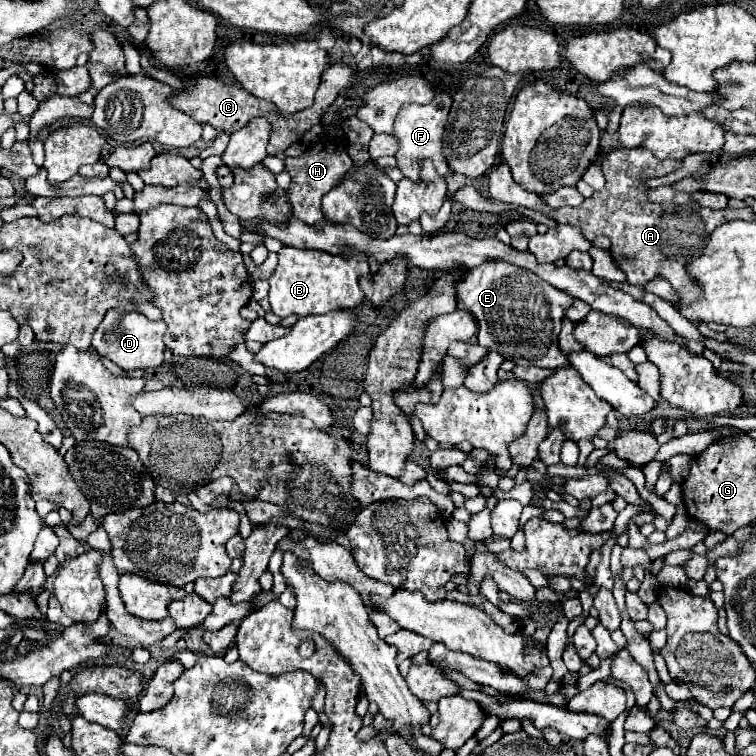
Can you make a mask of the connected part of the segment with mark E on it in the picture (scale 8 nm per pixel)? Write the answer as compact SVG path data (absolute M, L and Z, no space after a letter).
M501 260L471 268L465 280L457 284L457 306L475 316L479 324L479 344L489 350L497 350L503 358L513 360L519 366L551 370L569 366L567 356L563 356L557 346L557 336L565 308L571 306L571 302L573 298L569 294L553 288L537 274Z

